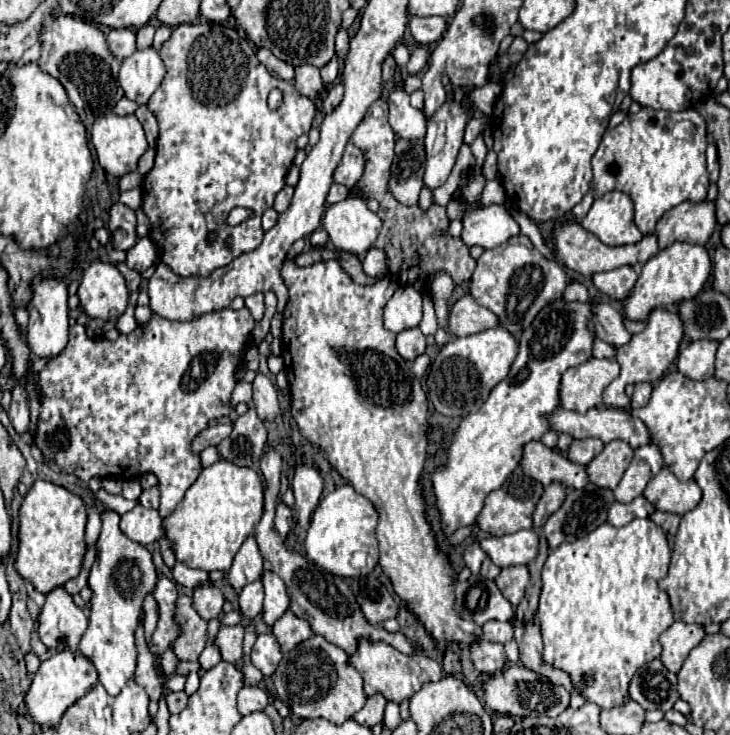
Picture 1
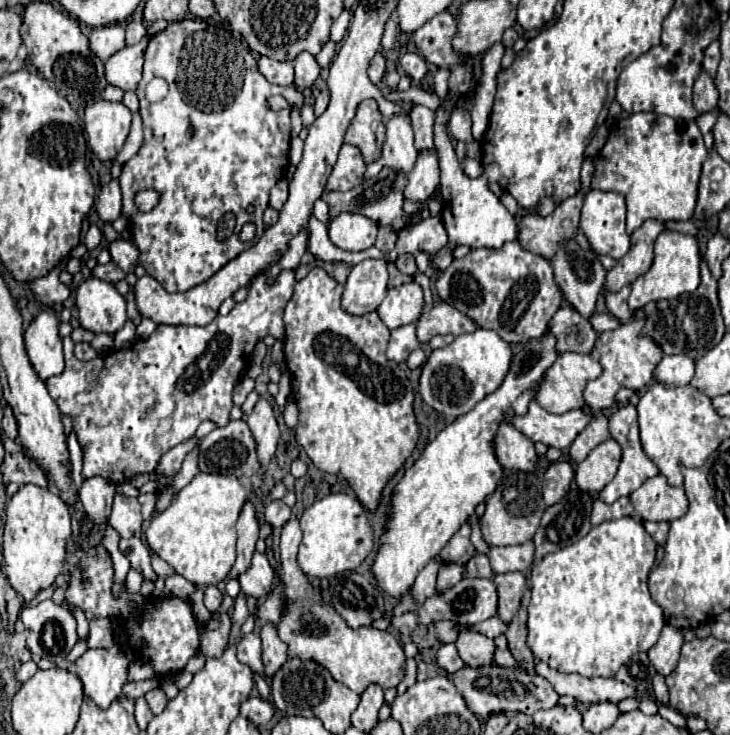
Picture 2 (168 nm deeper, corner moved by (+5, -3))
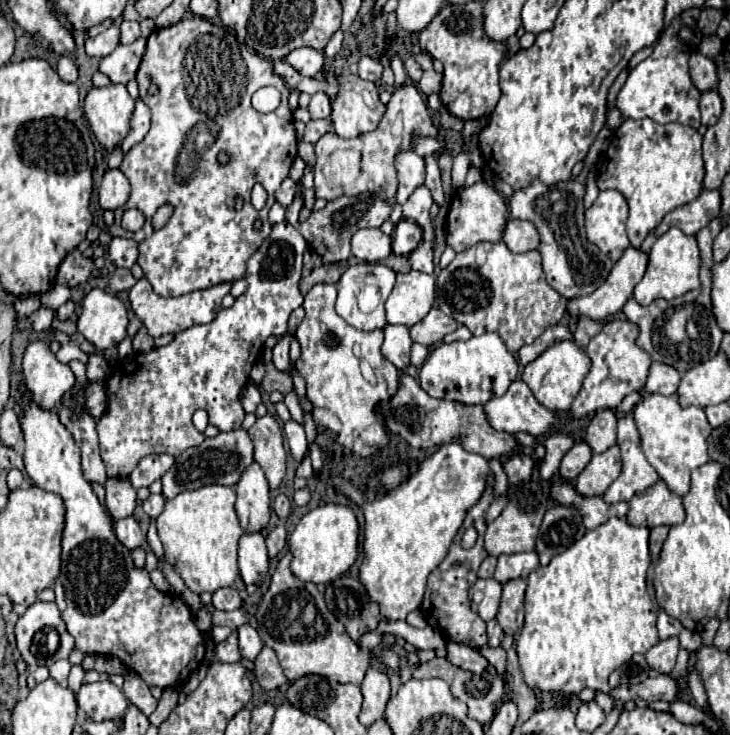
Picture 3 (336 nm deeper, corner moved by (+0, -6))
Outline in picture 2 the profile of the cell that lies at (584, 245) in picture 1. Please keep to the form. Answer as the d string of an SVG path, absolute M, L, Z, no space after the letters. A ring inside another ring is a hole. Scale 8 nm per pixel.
M578 190L572 198L564 200L554 214L540 218L536 214L526 214L518 224L518 244L534 254L552 260L560 240L574 238L576 218L584 204L584 192Z

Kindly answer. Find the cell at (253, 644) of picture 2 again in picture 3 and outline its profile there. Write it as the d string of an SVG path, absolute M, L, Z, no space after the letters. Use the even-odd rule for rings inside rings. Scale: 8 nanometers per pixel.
M243 625L237 629L239 631L239 649L241 649L241 657L255 661L255 657L261 653L263 649L263 641L259 637L259 633L251 627L251 625Z

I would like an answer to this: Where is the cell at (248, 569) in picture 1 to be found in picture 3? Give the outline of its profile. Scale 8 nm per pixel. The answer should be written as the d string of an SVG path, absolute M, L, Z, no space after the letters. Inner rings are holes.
M257 463L247 467L241 475L239 483L235 485L237 503L235 511L239 523L245 533L259 533L263 527L269 525L269 485L267 479Z

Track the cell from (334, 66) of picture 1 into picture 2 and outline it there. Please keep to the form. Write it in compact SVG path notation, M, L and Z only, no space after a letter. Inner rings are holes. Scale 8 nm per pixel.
M328 40L328 42L324 44L324 48L320 50L320 54L316 56L316 60L318 60L318 64L324 68L324 66L330 64L330 60L332 60L334 54L336 54L336 44L334 44L332 40Z

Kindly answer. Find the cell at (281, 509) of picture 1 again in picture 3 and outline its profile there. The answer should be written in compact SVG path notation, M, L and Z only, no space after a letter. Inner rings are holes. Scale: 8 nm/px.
M277 495L273 501L273 509L275 509L279 519L287 519L291 513L291 501L285 495Z

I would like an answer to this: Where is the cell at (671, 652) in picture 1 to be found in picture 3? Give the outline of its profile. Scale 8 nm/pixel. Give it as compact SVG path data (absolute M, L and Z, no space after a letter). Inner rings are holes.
M669 637L669 639L663 639L659 641L657 645L653 645L645 657L647 657L647 663L651 669L655 669L657 673L663 673L663 675L669 675L675 667L675 659L677 659L677 653L679 653L679 639L677 637Z

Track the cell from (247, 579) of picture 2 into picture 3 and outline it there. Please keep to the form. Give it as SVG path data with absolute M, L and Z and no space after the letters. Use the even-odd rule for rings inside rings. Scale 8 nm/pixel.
M261 533L255 535L243 535L239 541L239 571L241 571L241 579L245 585L263 585L263 577L267 577L269 573L269 557L267 557L267 547L265 547L265 539Z

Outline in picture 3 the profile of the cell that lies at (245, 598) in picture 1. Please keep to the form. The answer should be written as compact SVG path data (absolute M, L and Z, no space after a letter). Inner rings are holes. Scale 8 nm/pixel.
M233 631L223 643L217 643L217 661L221 663L237 663L241 659L239 645L237 645L237 631Z

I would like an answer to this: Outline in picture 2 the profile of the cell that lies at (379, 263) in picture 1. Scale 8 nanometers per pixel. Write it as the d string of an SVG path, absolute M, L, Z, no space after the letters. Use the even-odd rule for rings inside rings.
M364 260L356 264L344 284L342 310L354 316L374 312L386 296L388 270L384 260Z

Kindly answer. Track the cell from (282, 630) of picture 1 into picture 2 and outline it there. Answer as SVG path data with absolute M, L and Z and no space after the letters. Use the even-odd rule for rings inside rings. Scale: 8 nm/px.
M264 624L262 626L262 662L264 662L264 676L272 678L274 672L288 660L286 658L286 644L278 638L274 624Z

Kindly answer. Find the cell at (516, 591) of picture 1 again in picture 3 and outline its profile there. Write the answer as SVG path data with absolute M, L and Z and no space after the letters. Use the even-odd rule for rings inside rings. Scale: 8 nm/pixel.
M513 579L513 581L507 581L503 585L503 595L501 595L497 621L499 621L501 629L509 635L515 635L523 625L525 587L527 587L527 583L523 579Z

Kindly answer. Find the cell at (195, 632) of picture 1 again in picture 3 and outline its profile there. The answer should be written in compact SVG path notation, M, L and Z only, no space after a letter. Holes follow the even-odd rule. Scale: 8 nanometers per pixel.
M23 387L23 413L19 417L21 431L23 431L23 461L25 471L33 479L33 483L45 491L61 495L67 513L65 513L65 531L63 531L63 555L61 555L61 573L53 583L55 603L61 611L63 621L67 623L67 631L75 637L75 647L91 653L91 655L115 655L119 657L129 669L133 669L147 685L157 687L173 687L179 689L185 685L189 675L195 667L201 665L205 655L205 639L197 629L191 609L183 603L181 597L169 597L159 593L149 573L143 569L139 571L133 565L131 553L115 539L115 531L109 523L107 513L103 511L95 491L83 479L81 473L81 451L71 439L71 433L59 421L59 415L51 409L43 409L39 403L33 401L33 395L27 387Z

